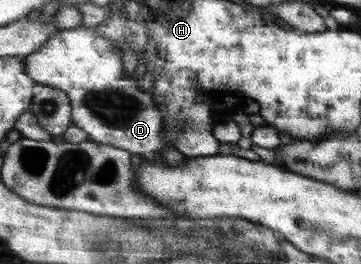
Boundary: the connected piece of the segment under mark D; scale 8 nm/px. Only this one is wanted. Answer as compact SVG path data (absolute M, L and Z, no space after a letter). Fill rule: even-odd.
M85 26L57 31L38 51L24 58L26 73L36 82L38 88L51 86L65 91L70 96L72 117L74 124L90 136L89 140L99 144L115 145L117 148L127 149L131 154L144 157L159 156L161 148L172 147L164 141L165 133L163 113L154 101L151 89L142 88L130 74L125 75L125 66L112 45L113 40L105 38L97 28Z

